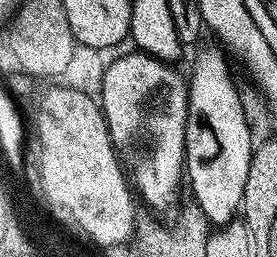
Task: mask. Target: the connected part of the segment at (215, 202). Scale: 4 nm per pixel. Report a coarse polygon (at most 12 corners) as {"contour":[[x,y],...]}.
{"contour":[[219,44],[188,81],[186,181],[216,227],[244,204],[252,129]]}

